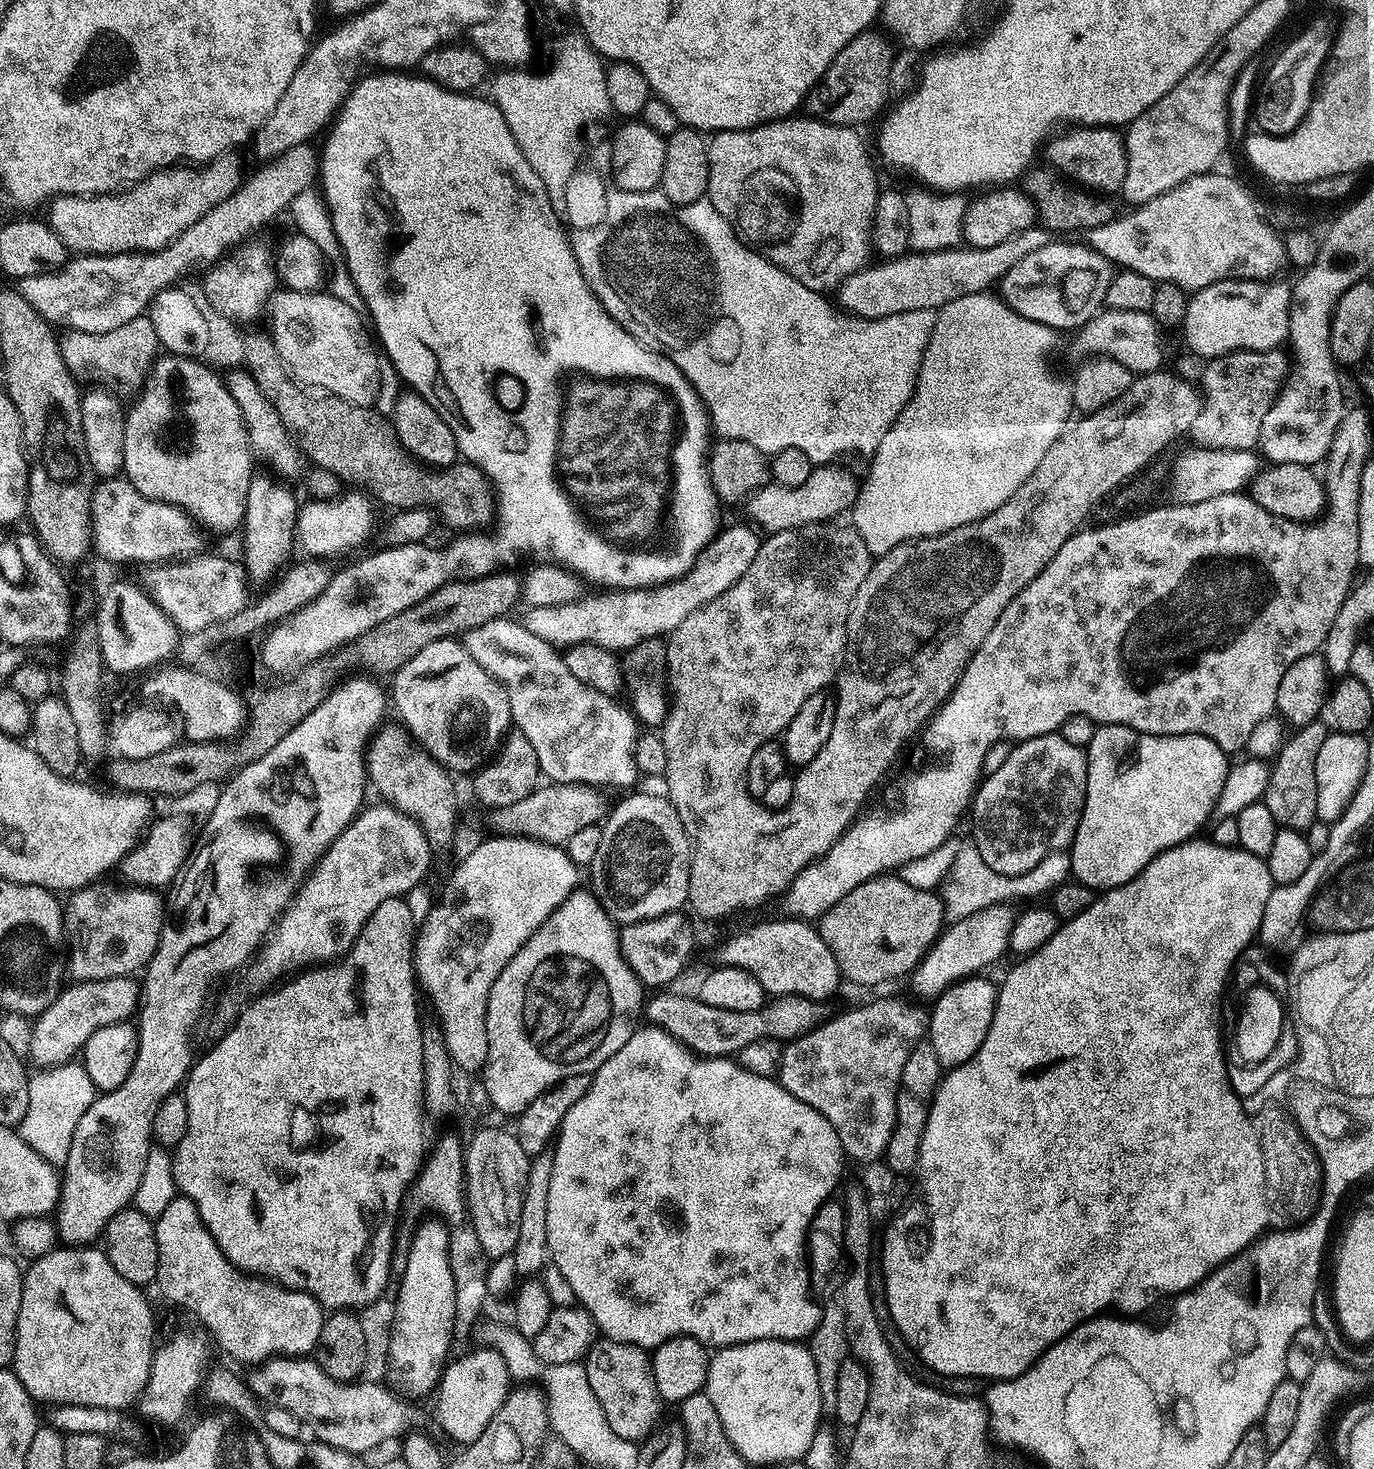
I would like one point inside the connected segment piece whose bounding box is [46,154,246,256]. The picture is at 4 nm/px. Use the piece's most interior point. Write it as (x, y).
(146, 216)

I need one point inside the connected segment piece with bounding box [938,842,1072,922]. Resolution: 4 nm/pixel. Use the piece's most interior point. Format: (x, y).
(969, 886)

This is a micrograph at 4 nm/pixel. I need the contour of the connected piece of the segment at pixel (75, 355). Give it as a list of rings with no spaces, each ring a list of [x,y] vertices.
[[[147,315],[126,322],[126,326],[118,326],[118,330],[106,330],[106,334],[86,334],[68,330],[63,335],[58,340],[60,354],[72,375],[85,385],[88,383],[88,386],[99,386],[109,392],[125,394],[124,392],[130,391],[131,388],[143,389],[145,379],[158,359],[154,326]]]

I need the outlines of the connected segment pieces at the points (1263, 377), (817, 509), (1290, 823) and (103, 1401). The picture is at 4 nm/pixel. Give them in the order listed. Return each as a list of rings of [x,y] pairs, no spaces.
[[[1271,348],[1270,350],[1262,350],[1261,352],[1227,352],[1224,356],[1218,356],[1207,361],[1208,364],[1204,368],[1204,377],[1198,380],[1198,388],[1202,393],[1202,403],[1200,405],[1200,413],[1192,423],[1190,433],[1191,439],[1196,439],[1195,443],[1202,448],[1217,448],[1218,450],[1252,450],[1260,443],[1260,431],[1262,430],[1262,418],[1266,418],[1266,410],[1270,410],[1270,406],[1276,401],[1276,396],[1280,392],[1281,385],[1284,384],[1284,377],[1288,374],[1290,360],[1287,355],[1283,356],[1280,348]]]
[[[833,462],[813,467],[810,478],[806,478],[802,486],[783,488],[780,484],[770,482],[749,498],[746,509],[757,520],[755,523],[768,534],[804,527],[807,524],[835,521],[843,517],[840,515],[844,511],[845,515],[853,507],[861,486],[861,481],[858,478],[856,480],[854,473],[847,472],[838,465],[839,463]]]
[[[1313,722],[1305,728],[1295,729],[1291,734],[1293,736],[1281,746],[1276,761],[1271,761],[1262,803],[1270,810],[1270,814],[1274,814],[1280,828],[1293,828],[1295,832],[1304,832],[1310,825],[1317,823],[1318,786],[1314,762],[1322,742],[1326,742],[1330,733],[1323,722]]]
[[[57,1246],[52,1251],[46,1253],[45,1256],[39,1256],[37,1260],[31,1261],[27,1265],[24,1272],[24,1285],[22,1286],[22,1306],[18,1310],[18,1326],[16,1327],[16,1345],[14,1346],[14,1358],[12,1359],[10,1368],[16,1373],[16,1376],[22,1382],[25,1390],[32,1395],[33,1401],[39,1402],[41,1405],[55,1406],[58,1404],[73,1404],[74,1406],[102,1406],[103,1408],[118,1408],[121,1410],[128,1410],[128,1407],[135,1405],[140,1397],[144,1395],[144,1387],[150,1378],[150,1366],[152,1365],[152,1354],[154,1351],[154,1343],[152,1339],[156,1336],[156,1324],[152,1321],[152,1308],[148,1305],[148,1300],[143,1296],[141,1289],[137,1285],[130,1283],[126,1278],[122,1278],[122,1274],[118,1274],[118,1270],[114,1270],[114,1266],[110,1266],[110,1258],[96,1246]]]

